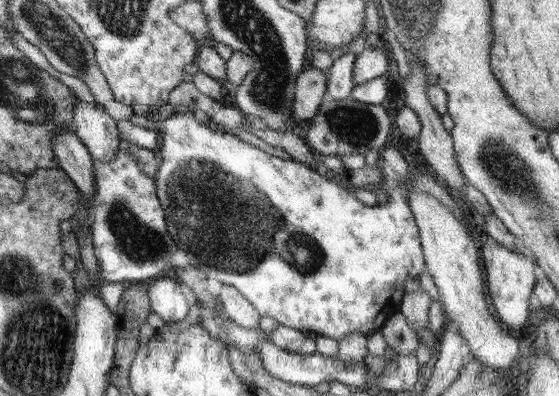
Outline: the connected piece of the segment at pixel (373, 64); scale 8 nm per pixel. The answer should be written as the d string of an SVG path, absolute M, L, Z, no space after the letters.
M378 46L366 47L354 61L353 81L364 84L378 77L387 76L388 62L386 49Z

